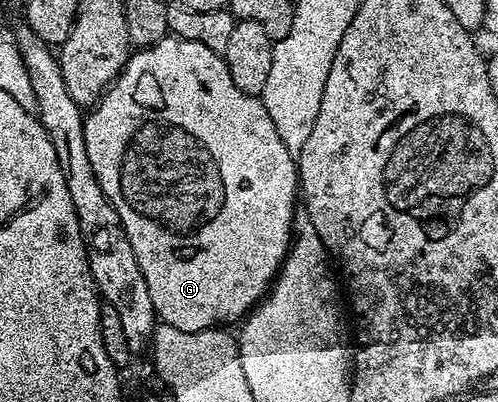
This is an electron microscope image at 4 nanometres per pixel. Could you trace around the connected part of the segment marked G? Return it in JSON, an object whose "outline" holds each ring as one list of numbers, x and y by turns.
{"outline":[[173,36,161,38,155,46,135,49,125,68,119,72,118,79,85,115,84,148,88,148,88,164,92,164,96,180,100,180,104,196,112,208,116,208,120,224,128,236,128,244,132,244,132,252,136,252,136,264,140,264,140,272,144,272,144,284,148,284,148,296,152,296,155,315,161,321,172,324,172,328,180,328,180,332,213,330,223,324,230,324,226,322,237,323,245,319,269,291,286,259,296,213,294,198,296,202,300,194,300,183,296,160,288,148,284,148,284,140,280,140,276,133,276,124,272,124,272,116,268,116,261,97,240,92,240,88,232,84,225,57,212,52,212,48,204,48,204,44]]}

